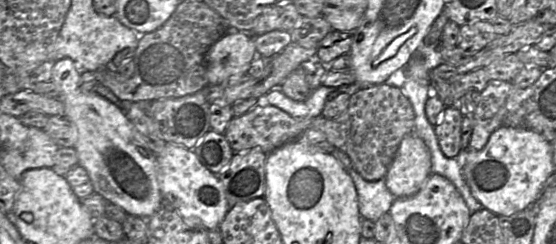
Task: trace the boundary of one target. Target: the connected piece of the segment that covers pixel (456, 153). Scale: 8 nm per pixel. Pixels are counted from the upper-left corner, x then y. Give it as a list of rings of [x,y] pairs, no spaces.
[[[448,106],[435,126],[435,134],[444,155],[448,158],[461,158],[461,127],[464,116],[460,110]]]

